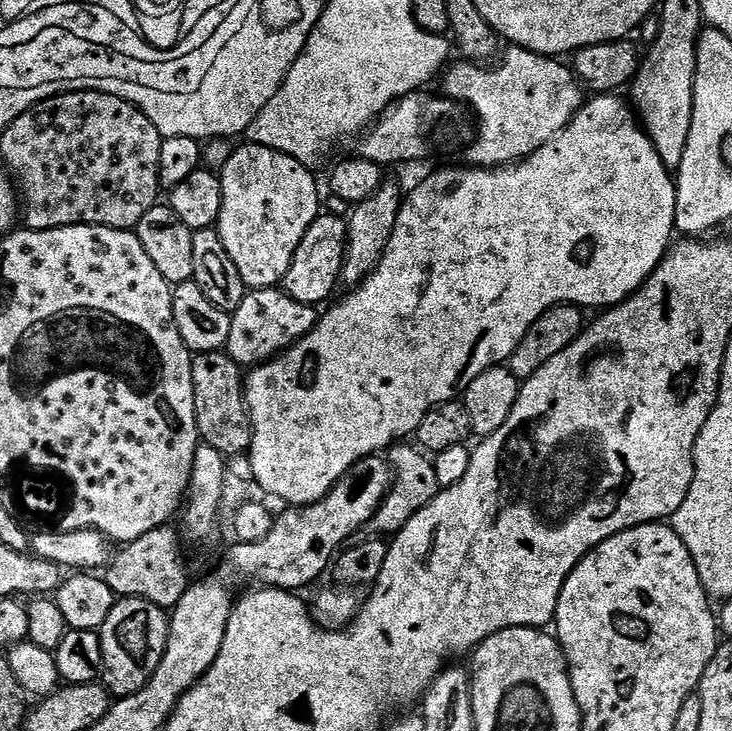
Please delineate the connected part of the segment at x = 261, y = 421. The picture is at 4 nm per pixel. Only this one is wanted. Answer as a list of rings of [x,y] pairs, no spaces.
[[[616,94],[593,95],[558,135],[552,136],[550,142],[530,154],[527,160],[494,168],[463,166],[432,172],[409,196],[407,193],[403,197],[394,234],[390,234],[390,242],[370,275],[355,285],[345,300],[337,299],[331,305],[333,308],[325,316],[323,313],[314,328],[299,342],[285,348],[280,355],[255,365],[247,373],[244,401],[248,404],[248,416],[252,420],[252,444],[246,454],[250,458],[254,484],[262,491],[285,500],[288,506],[318,502],[362,458],[383,453],[383,448],[391,449],[397,442],[407,441],[404,439],[407,436],[409,439],[418,430],[418,422],[422,422],[434,406],[457,399],[468,389],[470,382],[478,378],[478,374],[508,361],[518,342],[526,338],[526,330],[538,322],[543,312],[556,304],[574,304],[584,310],[607,310],[634,295],[648,281],[648,275],[662,263],[674,240],[676,181],[641,127],[629,101],[620,98]]]

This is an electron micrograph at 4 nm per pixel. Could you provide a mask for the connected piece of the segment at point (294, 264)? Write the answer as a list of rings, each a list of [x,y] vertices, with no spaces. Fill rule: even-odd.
[[[321,214],[306,230],[294,258],[290,262],[290,270],[286,270],[282,287],[294,298],[294,302],[320,306],[323,300],[333,299],[332,291],[340,280],[340,271],[344,265],[344,251],[348,241],[348,225],[336,216]]]

